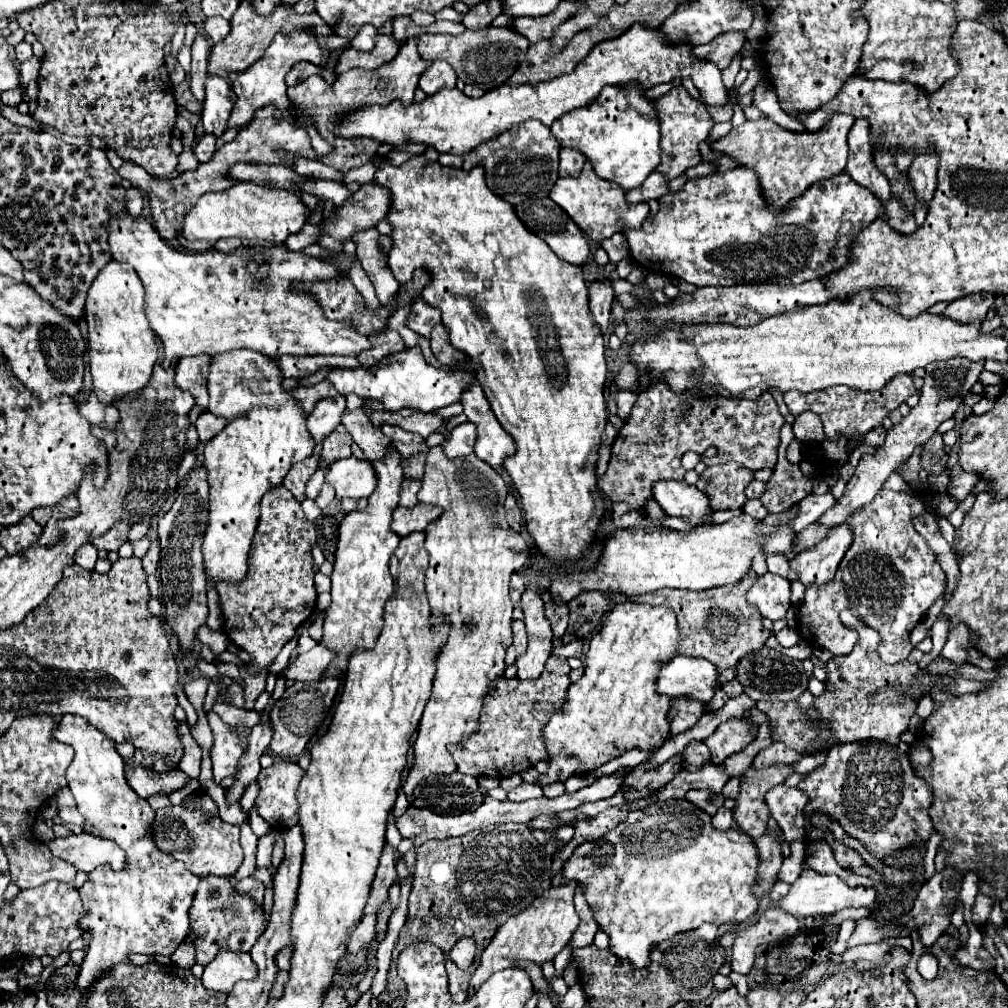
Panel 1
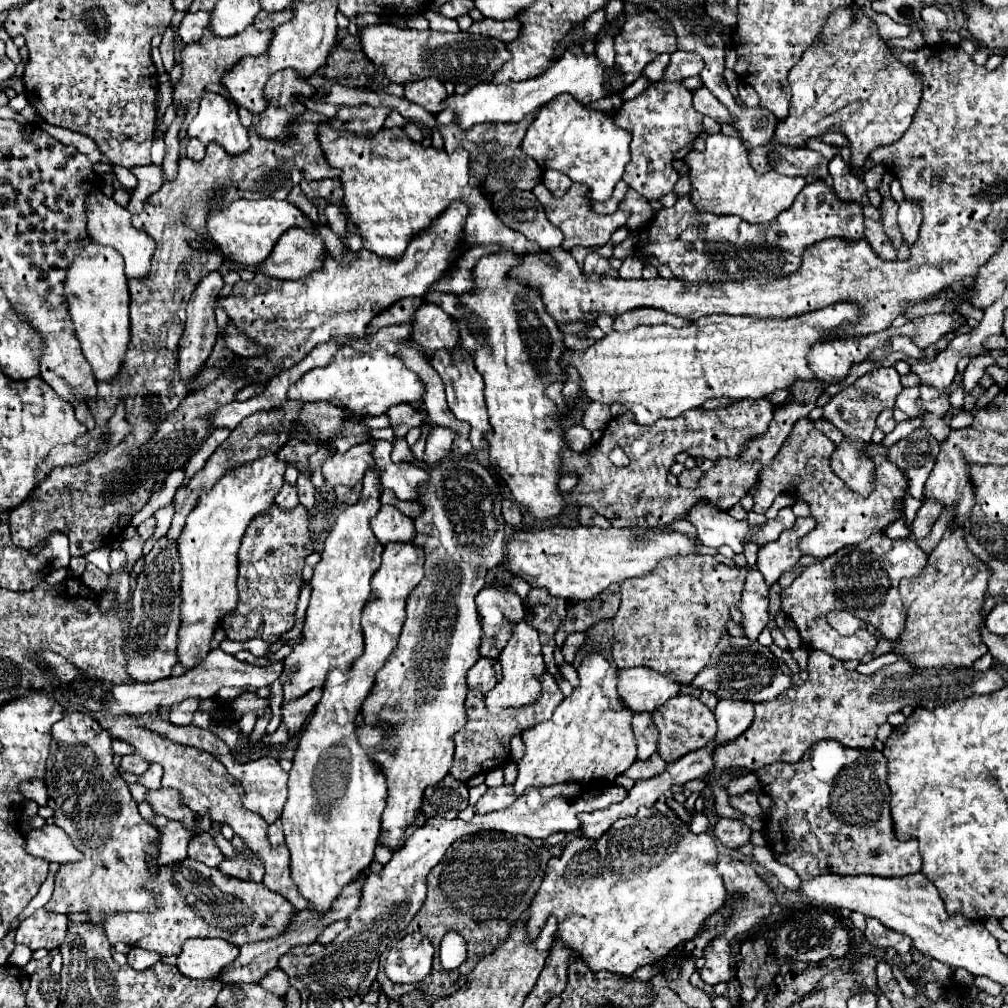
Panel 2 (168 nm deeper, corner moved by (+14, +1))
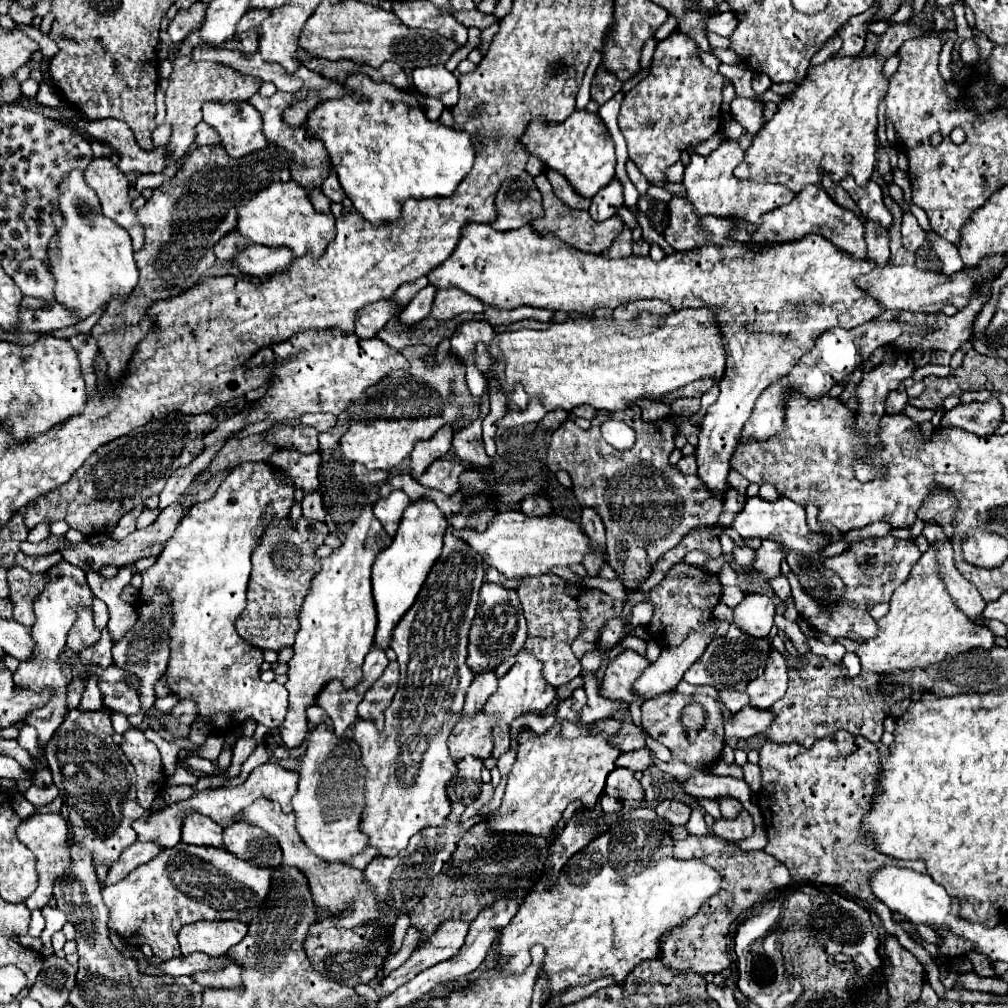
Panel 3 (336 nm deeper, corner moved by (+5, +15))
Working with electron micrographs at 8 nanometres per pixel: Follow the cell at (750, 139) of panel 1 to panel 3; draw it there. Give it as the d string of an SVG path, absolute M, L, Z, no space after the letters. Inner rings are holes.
M736 140L724 142L720 148L716 148L708 156L692 154L690 164L684 170L682 184L686 188L686 198L694 206L698 216L718 216L718 218L740 218L744 220L744 226L738 226L734 232L730 232L730 238L750 244L750 236L760 228L762 214L792 202L794 194L780 186L780 184L756 184L752 180L736 180L732 174L734 168L744 160L744 152L740 150Z

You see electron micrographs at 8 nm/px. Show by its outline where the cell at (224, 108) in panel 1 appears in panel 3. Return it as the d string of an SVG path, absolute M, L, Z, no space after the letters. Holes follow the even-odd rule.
M208 102L204 104L204 122L218 132L222 148L232 158L242 158L266 148L266 140L260 132L262 118L248 102Z

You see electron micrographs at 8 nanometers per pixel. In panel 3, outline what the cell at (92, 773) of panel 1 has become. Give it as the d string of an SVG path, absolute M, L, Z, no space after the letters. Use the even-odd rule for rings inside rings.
M70 710L62 728L48 740L44 758L52 770L54 784L68 806L68 818L76 832L80 848L94 852L94 864L112 864L122 850L136 842L132 822L146 818L150 812L136 802L136 770L124 756L122 748L112 740L110 714Z

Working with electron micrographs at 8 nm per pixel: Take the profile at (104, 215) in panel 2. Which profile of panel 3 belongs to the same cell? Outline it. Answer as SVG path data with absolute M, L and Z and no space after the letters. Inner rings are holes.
M92 158L84 170L84 178L88 186L96 190L102 204L102 214L130 234L134 250L142 248L144 232L132 208L132 198L128 196L130 186L126 174L120 172L110 158Z

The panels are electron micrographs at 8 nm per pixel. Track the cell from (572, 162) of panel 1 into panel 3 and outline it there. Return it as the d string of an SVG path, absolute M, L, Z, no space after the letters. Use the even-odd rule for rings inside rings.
M548 170L547 178L550 181L555 195L568 207L578 210L588 210L591 204L591 199L585 199L580 196L571 186L567 180L553 170Z

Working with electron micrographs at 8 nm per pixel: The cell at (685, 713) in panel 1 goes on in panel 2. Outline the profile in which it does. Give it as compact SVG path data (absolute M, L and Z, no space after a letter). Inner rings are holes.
M641 712L633 716L633 730L637 738L637 760L647 760L657 752L657 726L651 712Z

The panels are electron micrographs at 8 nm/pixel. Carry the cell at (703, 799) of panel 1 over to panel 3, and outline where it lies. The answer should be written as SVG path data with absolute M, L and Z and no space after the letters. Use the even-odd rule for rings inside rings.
M660 800L656 804L656 814L658 814L658 818L662 818L674 826L684 826L690 818L690 808L676 800Z

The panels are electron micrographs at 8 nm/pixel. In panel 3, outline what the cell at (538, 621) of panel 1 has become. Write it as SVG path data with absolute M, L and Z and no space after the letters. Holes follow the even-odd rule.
M522 650L516 656L516 664L510 668L510 672L498 680L498 690L488 698L488 702L484 706L484 714L496 716L496 724L492 728L492 736L494 736L492 756L500 758L500 754L504 754L510 748L510 724L518 716L522 716L522 714L544 716L544 712L552 704L554 696L556 696L556 690L542 680L542 664L534 656L530 656L526 650Z

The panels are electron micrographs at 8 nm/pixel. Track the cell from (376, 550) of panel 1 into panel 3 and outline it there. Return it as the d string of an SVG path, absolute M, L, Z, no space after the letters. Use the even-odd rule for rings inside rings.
M364 506L360 518L352 522L344 544L322 560L322 570L312 580L306 602L298 614L300 630L296 632L294 656L288 662L288 682L284 684L290 692L290 706L280 726L280 738L290 750L304 742L308 734L306 708L316 702L328 682L340 680L346 688L354 688L362 682L362 662L374 644L376 632L370 572L376 556L388 548L390 542L392 538L374 518L372 506Z

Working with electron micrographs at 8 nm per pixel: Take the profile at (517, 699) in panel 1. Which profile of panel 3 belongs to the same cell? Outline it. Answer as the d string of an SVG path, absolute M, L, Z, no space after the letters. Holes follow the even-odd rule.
M478 712L472 720L458 720L448 738L448 750L454 762L472 754L488 758L492 754L492 726L494 718Z

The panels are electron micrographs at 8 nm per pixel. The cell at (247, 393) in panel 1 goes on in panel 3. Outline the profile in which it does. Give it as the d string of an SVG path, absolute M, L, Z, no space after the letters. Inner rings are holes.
M244 462L236 466L228 478L220 484L214 498L196 504L180 522L174 536L166 542L158 560L142 572L142 588L136 606L148 604L150 598L162 590L170 598L172 626L170 636L170 660L166 666L166 684L170 694L190 698L198 706L198 716L212 722L214 732L226 734L240 728L246 720L254 720L268 728L278 728L288 710L288 692L282 684L266 684L260 680L260 664L264 654L238 636L234 620L246 608L246 586L250 576L250 556L262 538L262 532L270 524L288 518L294 502L294 488L286 484L284 476L270 468L266 462Z

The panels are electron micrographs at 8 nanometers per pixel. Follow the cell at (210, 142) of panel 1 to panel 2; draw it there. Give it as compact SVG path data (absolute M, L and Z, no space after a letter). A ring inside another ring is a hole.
M191 138L185 152L187 152L187 158L191 158L191 160L203 160L205 146L201 142L197 142L197 138Z

